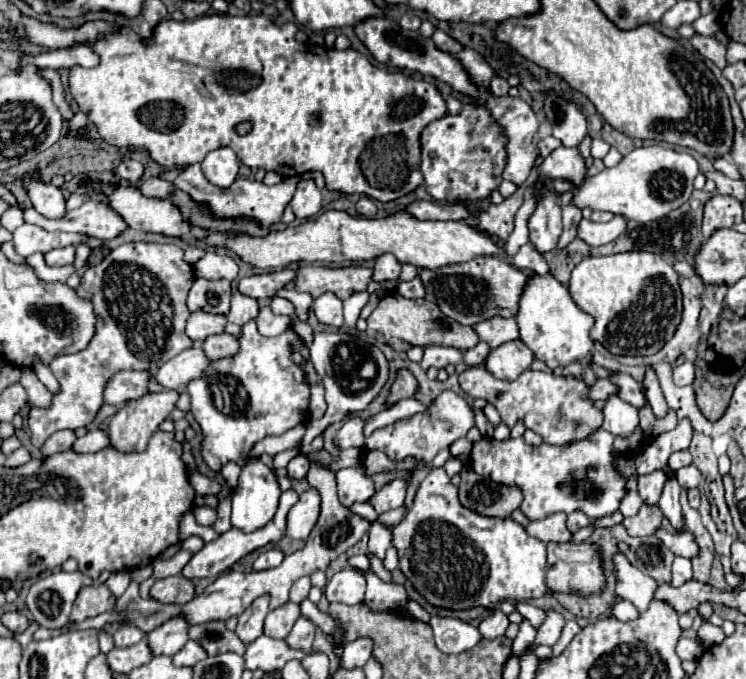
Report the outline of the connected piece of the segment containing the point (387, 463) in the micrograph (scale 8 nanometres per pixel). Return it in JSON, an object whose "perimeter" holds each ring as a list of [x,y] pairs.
{"perimeter":[[[380,450],[366,452],[364,464],[366,464],[368,476],[372,476],[372,474],[376,474],[376,472],[382,472],[382,470],[414,470],[414,468],[420,468],[420,464],[414,462],[412,458],[408,458],[408,460],[404,460],[404,462],[394,462],[394,460],[390,460],[390,458],[386,458],[386,454],[382,454]]]}

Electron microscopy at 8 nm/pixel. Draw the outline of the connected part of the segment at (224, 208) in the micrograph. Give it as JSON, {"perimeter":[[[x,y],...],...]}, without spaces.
{"perimeter":[[[190,164],[174,180],[174,184],[180,190],[188,192],[196,202],[206,202],[210,206],[212,214],[216,214],[218,218],[226,218],[228,214],[230,216],[252,216],[252,218],[260,220],[262,226],[270,226],[270,224],[274,224],[282,218],[282,212],[284,212],[286,204],[292,200],[292,194],[296,190],[298,180],[300,180],[300,176],[294,176],[294,178],[282,180],[280,184],[266,186],[264,182],[256,182],[256,180],[250,180],[250,178],[236,178],[236,182],[230,188],[218,188],[204,178],[200,164]]]}

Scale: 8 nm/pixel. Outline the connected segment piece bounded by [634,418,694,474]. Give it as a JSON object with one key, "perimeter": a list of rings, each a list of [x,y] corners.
{"perimeter":[[[684,418],[684,420],[678,422],[678,426],[674,430],[664,432],[658,438],[654,438],[634,458],[638,474],[650,474],[654,470],[664,468],[666,462],[668,462],[668,458],[670,458],[670,454],[674,454],[678,450],[686,450],[690,446],[692,434],[694,434],[692,424],[690,424],[688,418]]]}

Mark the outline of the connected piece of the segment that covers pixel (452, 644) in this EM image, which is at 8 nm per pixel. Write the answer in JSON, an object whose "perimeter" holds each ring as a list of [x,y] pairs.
{"perimeter":[[[434,616],[430,626],[434,630],[438,650],[442,650],[446,654],[466,652],[482,640],[476,626],[466,624],[462,620],[456,620],[456,618],[438,618],[438,616]]]}

